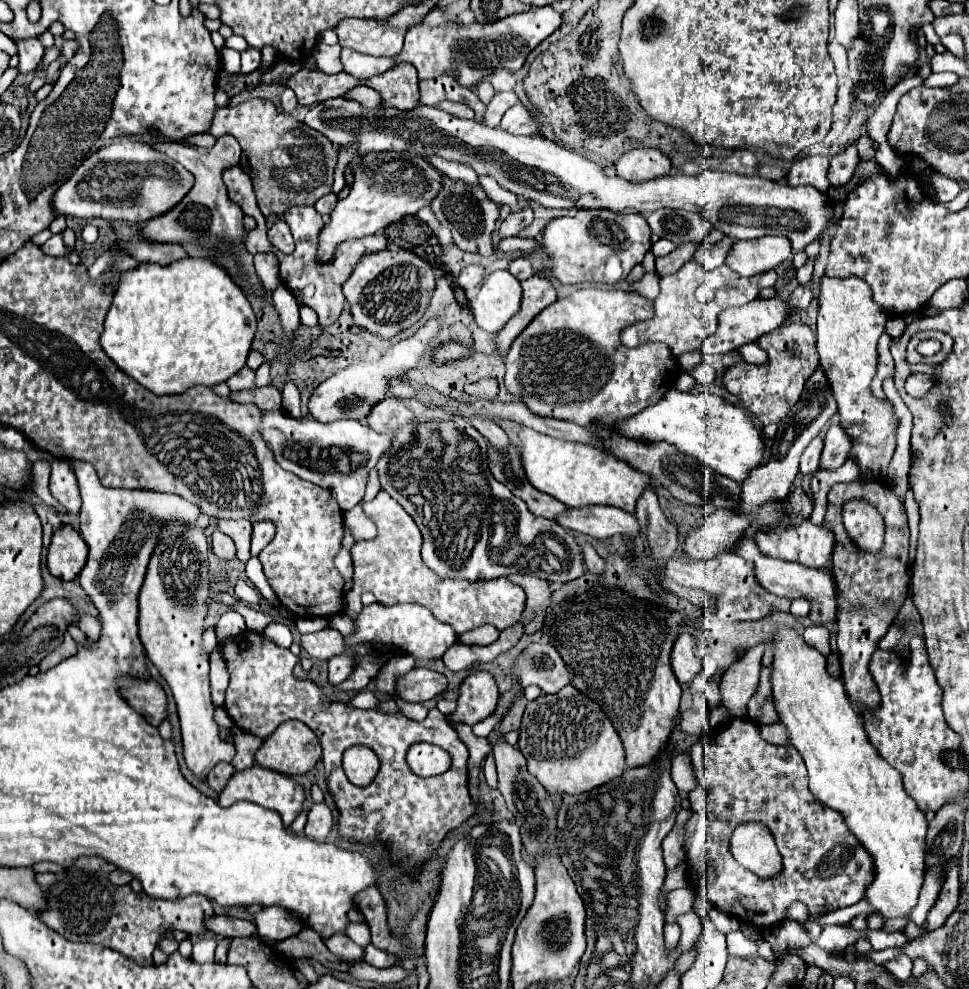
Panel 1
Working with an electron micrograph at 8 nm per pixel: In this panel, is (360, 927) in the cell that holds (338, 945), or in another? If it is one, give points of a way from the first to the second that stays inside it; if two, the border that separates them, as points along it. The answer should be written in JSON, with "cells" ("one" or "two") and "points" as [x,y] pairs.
{"cells":"two","points":[[346,933],[356,944],[359,944],[362,948],[364,948]]}

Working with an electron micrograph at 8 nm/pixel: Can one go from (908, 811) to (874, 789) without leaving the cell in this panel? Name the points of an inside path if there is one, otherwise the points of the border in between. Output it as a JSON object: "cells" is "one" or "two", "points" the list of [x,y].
{"cells":"one","points":[[887,804]]}

